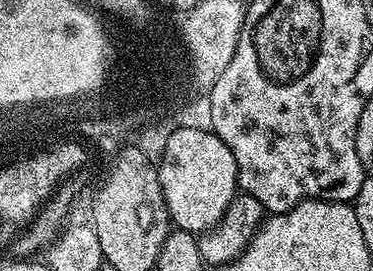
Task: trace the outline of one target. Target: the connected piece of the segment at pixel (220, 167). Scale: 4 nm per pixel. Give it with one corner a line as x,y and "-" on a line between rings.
176,128
171,130
165,139
162,163
159,162
157,168
166,208
170,211
170,222
180,231
207,231
212,225
216,225
216,221
220,221
220,217
224,217
224,209
228,209
234,196
239,194
236,157
232,157
232,149
228,149
228,145
224,145
224,141
219,135
214,134
213,130

